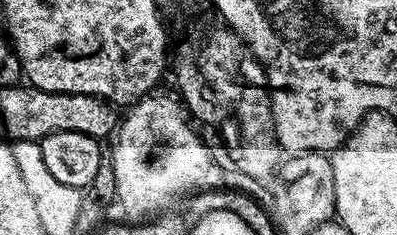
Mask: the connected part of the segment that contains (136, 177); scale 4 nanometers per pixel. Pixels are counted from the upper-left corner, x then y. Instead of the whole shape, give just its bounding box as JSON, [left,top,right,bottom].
[109,93,227,219]

